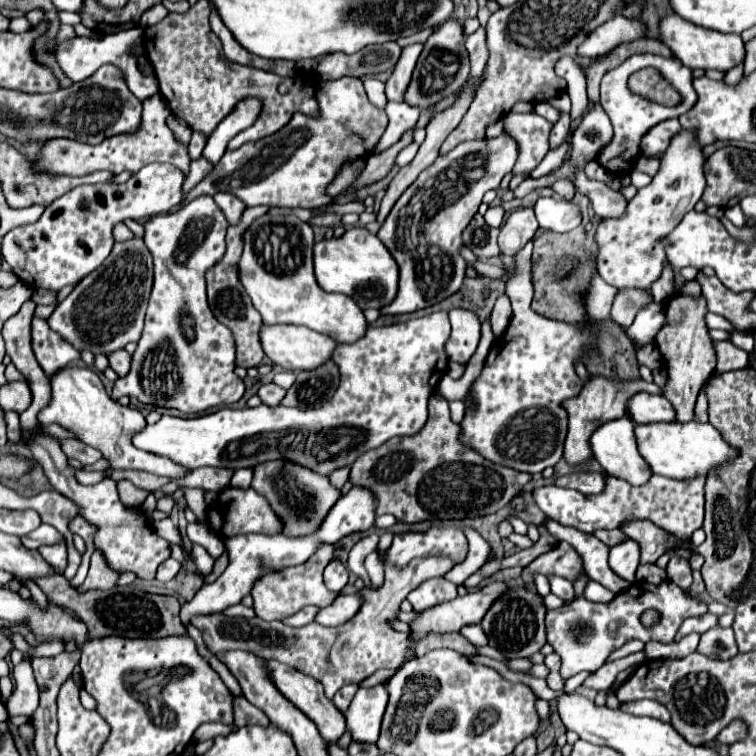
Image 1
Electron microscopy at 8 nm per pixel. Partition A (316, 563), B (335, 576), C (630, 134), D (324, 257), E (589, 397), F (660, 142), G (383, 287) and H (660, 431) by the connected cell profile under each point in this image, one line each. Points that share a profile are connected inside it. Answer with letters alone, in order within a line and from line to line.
A
B
C
D G
E
F
H

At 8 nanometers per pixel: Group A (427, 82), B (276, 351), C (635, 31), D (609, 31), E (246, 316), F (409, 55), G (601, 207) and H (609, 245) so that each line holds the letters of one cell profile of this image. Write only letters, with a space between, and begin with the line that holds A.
A
B
C D
E
F
G
H

